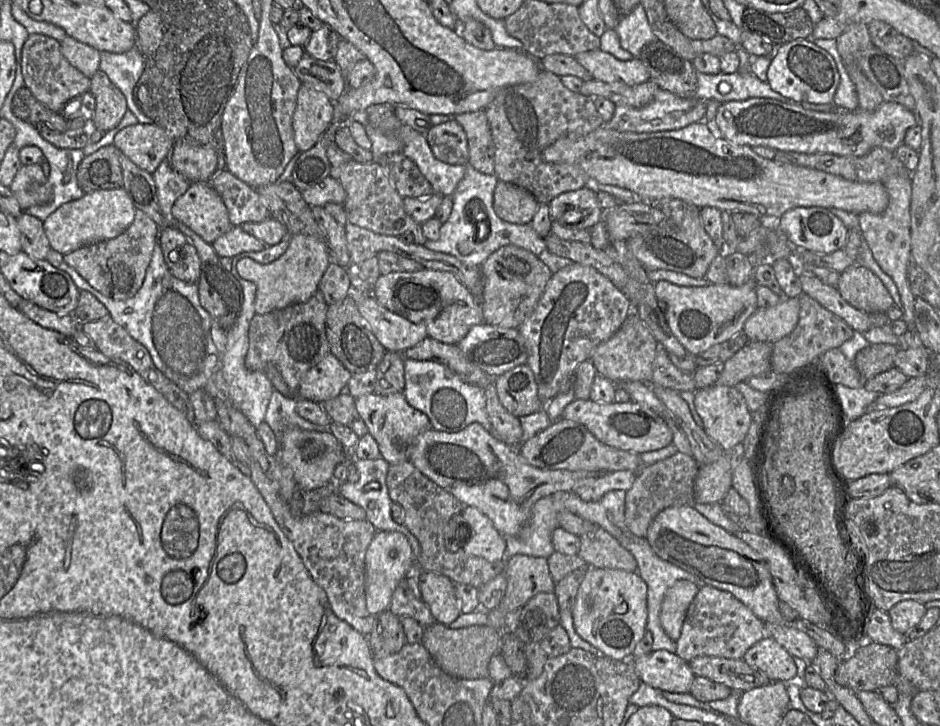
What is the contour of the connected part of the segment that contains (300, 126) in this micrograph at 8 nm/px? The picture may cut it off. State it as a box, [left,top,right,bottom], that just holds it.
[293,83,334,152]

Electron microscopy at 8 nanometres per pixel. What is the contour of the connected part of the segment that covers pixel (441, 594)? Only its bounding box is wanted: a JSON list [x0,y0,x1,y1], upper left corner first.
[418,571,462,625]

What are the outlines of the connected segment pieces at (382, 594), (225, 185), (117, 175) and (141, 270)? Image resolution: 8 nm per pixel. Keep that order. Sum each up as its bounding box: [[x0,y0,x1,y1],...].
[[365,531,415,616],[208,170,270,226],[76,144,122,194],[63,209,159,300]]

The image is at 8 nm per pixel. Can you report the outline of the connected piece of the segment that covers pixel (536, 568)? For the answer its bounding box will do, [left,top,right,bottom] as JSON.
[487,554,556,631]

